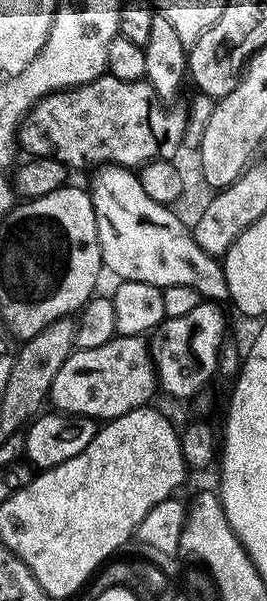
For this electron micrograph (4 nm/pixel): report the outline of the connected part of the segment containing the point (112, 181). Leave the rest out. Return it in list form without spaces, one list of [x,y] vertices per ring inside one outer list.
[[[101,166],[89,185],[97,216],[97,236],[104,267],[124,282],[144,282],[160,288],[182,284],[197,288],[200,299],[216,304],[228,301],[223,263],[199,247],[194,233],[174,214],[170,205],[153,200],[141,188],[134,169],[126,166]]]

